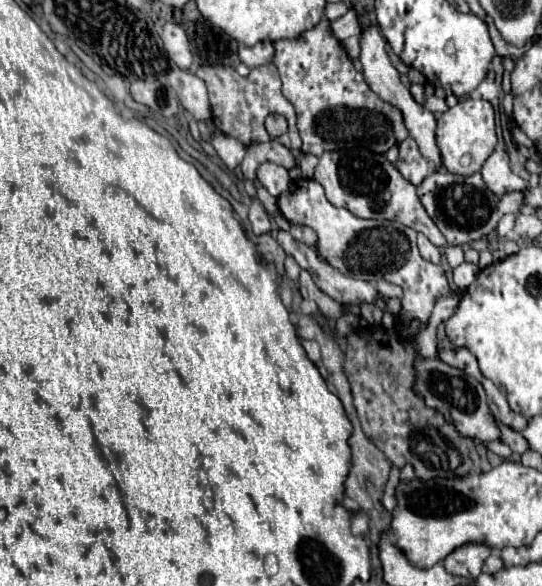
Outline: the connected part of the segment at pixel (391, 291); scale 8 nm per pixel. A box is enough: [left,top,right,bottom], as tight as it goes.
[377,279,403,299]

